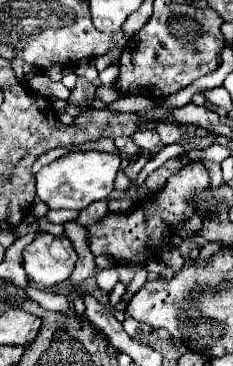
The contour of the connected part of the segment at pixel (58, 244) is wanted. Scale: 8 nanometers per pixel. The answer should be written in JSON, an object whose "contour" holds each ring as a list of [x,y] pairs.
{"contour":[[[40,234],[32,244],[28,244],[22,252],[22,266],[30,280],[34,280],[40,288],[50,288],[68,280],[76,264],[76,252],[68,240]]]}

